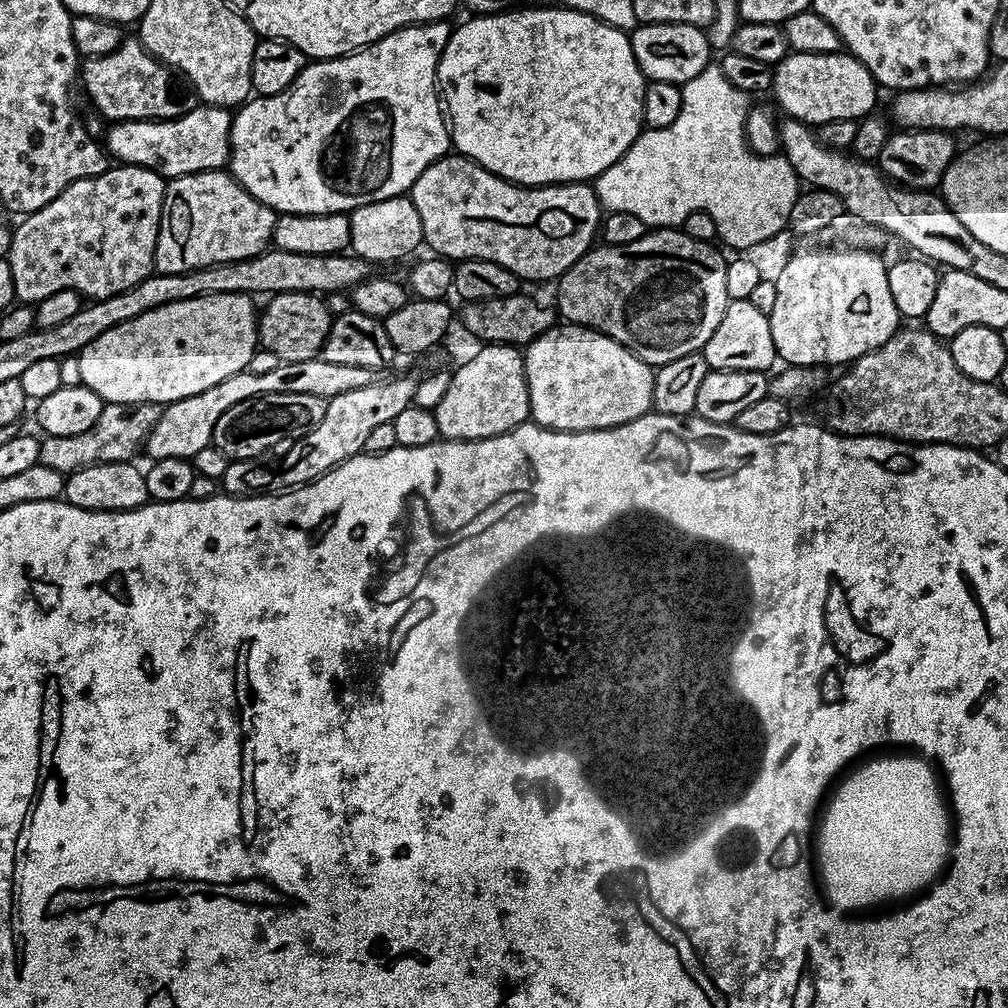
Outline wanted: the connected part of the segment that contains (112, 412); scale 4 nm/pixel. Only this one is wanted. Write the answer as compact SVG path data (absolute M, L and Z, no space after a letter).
M150 402L105 403L102 414L98 414L98 422L94 422L90 430L85 430L82 434L44 436L40 441L40 463L50 466L50 470L67 474L91 464L131 461L132 455L147 445L150 430L154 430L154 422L158 422L161 411L161 405Z

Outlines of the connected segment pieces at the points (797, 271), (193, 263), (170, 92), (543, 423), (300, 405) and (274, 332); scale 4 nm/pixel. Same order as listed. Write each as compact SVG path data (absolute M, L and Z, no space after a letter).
M844 246L836 251L840 252L827 252L824 248L800 252L781 266L780 273L775 273L778 299L768 321L770 334L774 334L776 355L785 365L844 366L862 354L881 348L898 331L902 317L894 306L894 298L890 298L885 261L880 261L875 251L863 248Z
M227 171L195 172L189 176L169 179L164 189L164 205L156 243L155 271L182 274L199 268L209 268L222 262L234 262L256 256L272 244L276 218L277 213L255 200Z
M125 38L114 50L105 56L93 56L85 59L82 64L82 84L92 99L92 104L105 116L105 121L117 120L173 120L179 116L185 116L190 110L198 106L195 95L190 94L187 87L180 88L181 81L176 81L177 73L169 68L163 60L157 60L151 56L144 45L136 38Z
M567 322L561 325L561 328L559 325L546 330L546 334L534 338L523 349L531 419L540 427L555 432L589 432L613 428L646 415L652 408L654 394L653 365L639 360L626 346L592 328Z
M275 392L246 398L230 406L230 410L223 412L218 422L214 422L211 444L222 450L222 454L226 454L229 460L255 460L279 444L288 446L310 434L310 430L322 422L322 414L326 414L327 405L327 400L314 394Z
M278 292L258 316L260 348L278 354L281 362L306 362L324 351L324 343L334 319L319 295L311 292Z

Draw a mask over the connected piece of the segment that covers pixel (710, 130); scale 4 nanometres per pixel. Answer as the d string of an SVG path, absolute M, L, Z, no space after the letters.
M709 66L681 89L682 110L678 118L665 128L648 128L641 131L637 140L600 176L595 177L596 196L605 213L621 212L642 218L653 229L683 225L691 212L705 212L714 218L717 237L736 250L752 250L755 244L764 244L771 236L788 227L790 209L802 191L801 181L783 155L760 156L748 148L744 136L744 120L750 109L749 93L738 90L726 82L719 66Z

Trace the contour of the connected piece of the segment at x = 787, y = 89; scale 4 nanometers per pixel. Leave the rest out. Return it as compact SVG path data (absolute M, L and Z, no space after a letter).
M789 51L775 65L770 92L776 95L781 110L791 119L809 126L819 126L838 118L860 120L869 115L875 109L872 107L876 104L878 85L870 70L866 70L866 66L862 66L862 62L851 54L843 51L830 54Z

